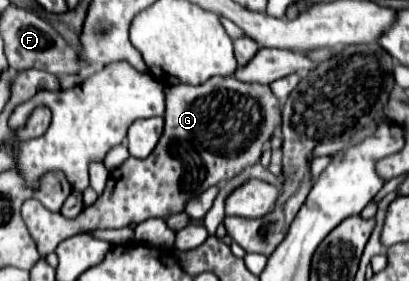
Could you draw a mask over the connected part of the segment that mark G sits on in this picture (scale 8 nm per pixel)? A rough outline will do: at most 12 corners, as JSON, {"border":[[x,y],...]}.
{"border":[[266,84],[166,86],[152,154],[74,220],[38,200],[48,256],[80,232],[184,212],[260,162],[282,124]]}

